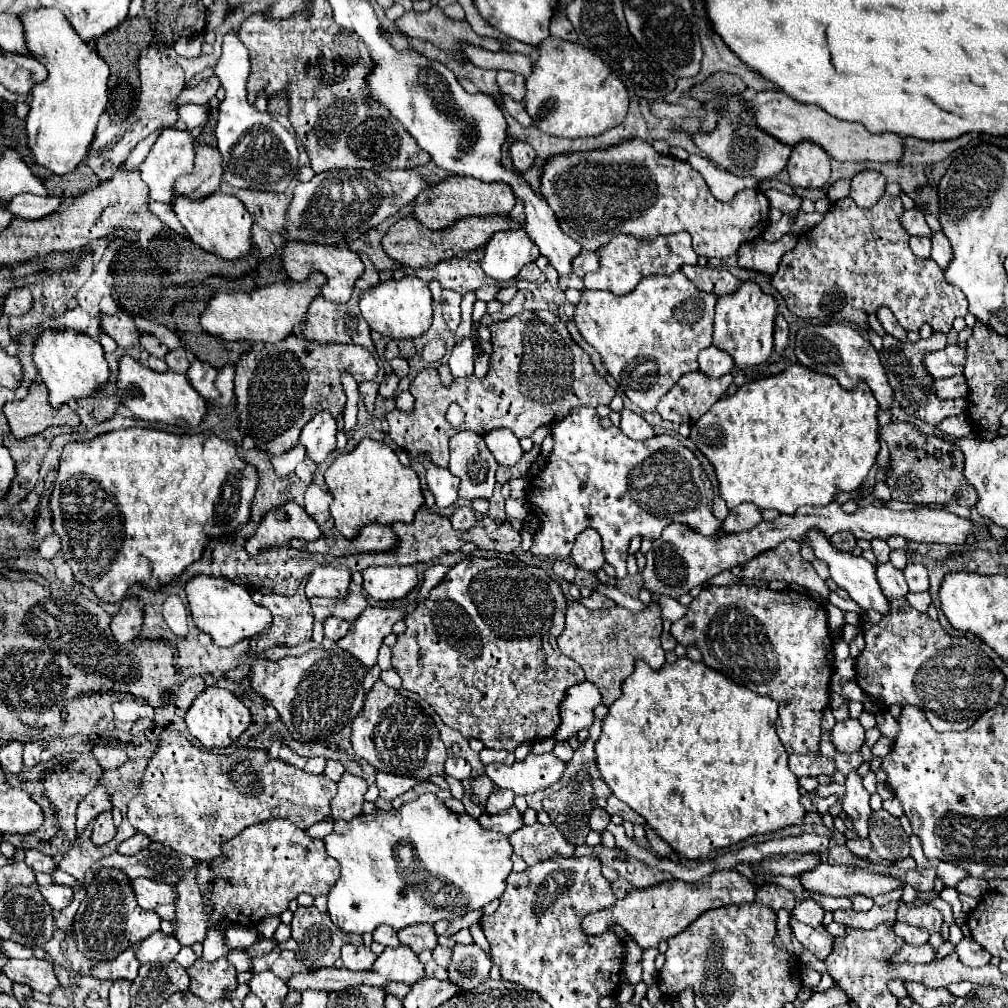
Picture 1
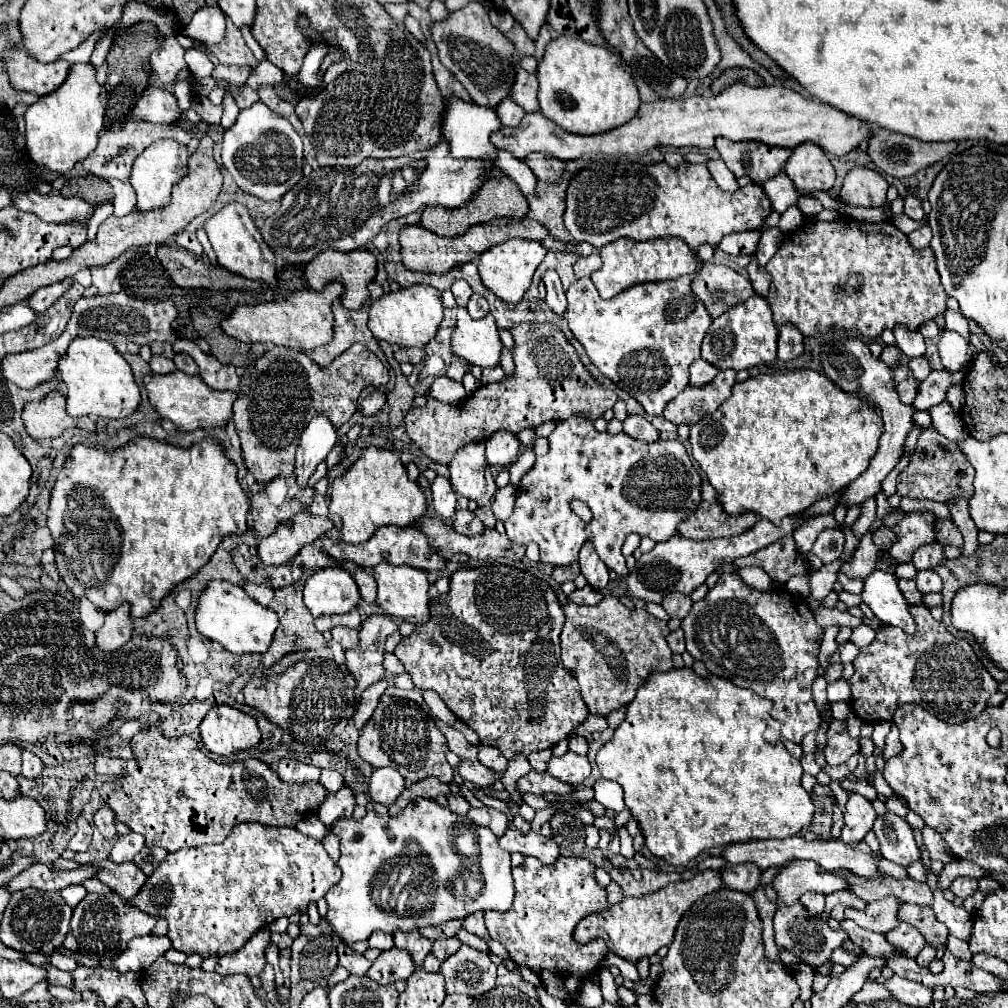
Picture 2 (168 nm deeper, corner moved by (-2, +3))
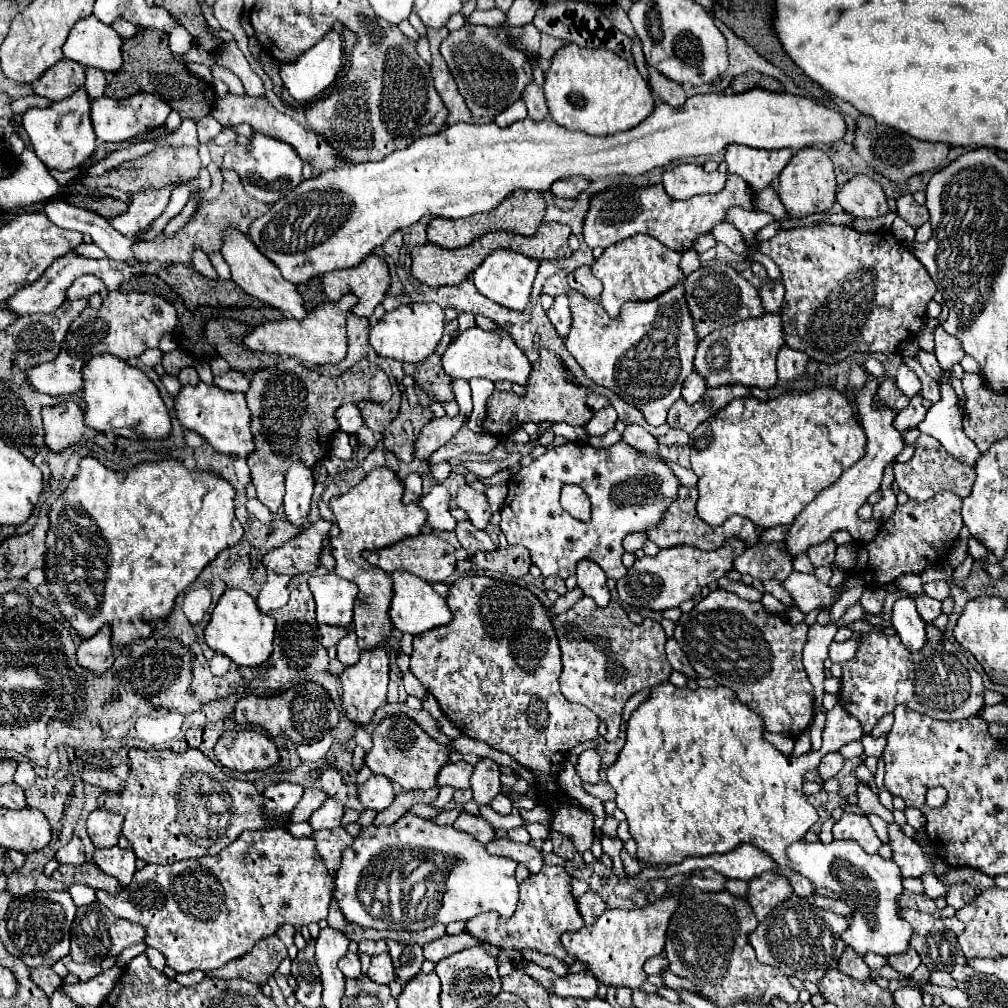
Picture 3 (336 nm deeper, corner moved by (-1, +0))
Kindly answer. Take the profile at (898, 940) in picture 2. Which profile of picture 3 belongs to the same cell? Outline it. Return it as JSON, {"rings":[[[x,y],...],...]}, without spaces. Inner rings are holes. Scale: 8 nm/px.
{"rings":[[[910,948],[908,954],[904,954],[904,956],[892,956],[892,958],[888,958],[888,964],[890,964],[898,974],[910,976],[910,974],[920,966],[920,958],[918,958],[918,954]]]}

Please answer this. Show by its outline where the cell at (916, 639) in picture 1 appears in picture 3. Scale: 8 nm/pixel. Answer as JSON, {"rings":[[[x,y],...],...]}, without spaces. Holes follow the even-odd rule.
{"rings":[[[928,624],[928,642],[922,650],[910,652],[898,636],[862,634],[856,656],[842,664],[840,706],[860,720],[864,734],[870,734],[878,720],[898,704],[938,720],[962,720],[976,716],[982,704],[982,676],[972,670],[964,650],[954,646],[942,632]]]}

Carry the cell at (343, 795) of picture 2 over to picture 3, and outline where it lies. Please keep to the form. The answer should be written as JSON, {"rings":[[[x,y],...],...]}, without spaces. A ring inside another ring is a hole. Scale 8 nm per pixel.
{"rings":[[[328,798],[312,816],[310,816],[310,826],[314,832],[320,832],[324,828],[336,828],[340,826],[340,818],[342,818],[342,812],[344,812],[344,806],[338,804],[336,800]]]}

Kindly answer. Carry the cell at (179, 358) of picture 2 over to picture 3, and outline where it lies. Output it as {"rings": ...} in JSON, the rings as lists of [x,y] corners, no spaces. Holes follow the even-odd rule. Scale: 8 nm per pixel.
{"rings":[[[184,368],[184,370],[180,370],[178,380],[180,380],[182,384],[190,384],[190,386],[196,386],[196,384],[200,382],[196,368]]]}

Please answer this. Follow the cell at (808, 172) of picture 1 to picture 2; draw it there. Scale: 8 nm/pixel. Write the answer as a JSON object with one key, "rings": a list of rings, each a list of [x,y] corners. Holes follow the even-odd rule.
{"rings":[[[801,143],[793,149],[791,157],[787,159],[787,165],[785,165],[785,173],[791,177],[791,181],[795,183],[795,187],[803,193],[811,193],[811,191],[829,191],[835,183],[835,169],[831,165],[831,161],[827,159],[825,151],[821,151],[821,147],[813,145],[813,143]]]}

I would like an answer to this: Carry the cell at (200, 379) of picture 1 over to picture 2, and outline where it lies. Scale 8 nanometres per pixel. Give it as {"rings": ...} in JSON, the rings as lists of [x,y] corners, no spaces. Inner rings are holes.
{"rings":[[[189,339],[175,341],[175,351],[185,351],[193,357],[199,367],[199,377],[203,383],[215,391],[237,391],[239,387],[239,371],[231,365],[219,363],[215,357],[203,353],[199,347],[193,345]]]}

